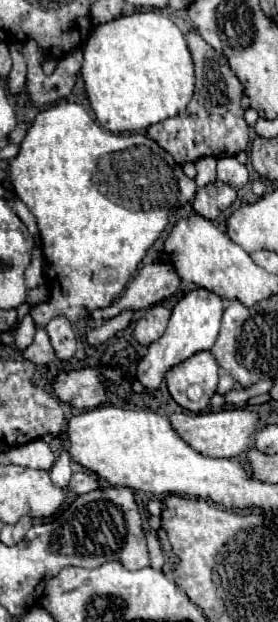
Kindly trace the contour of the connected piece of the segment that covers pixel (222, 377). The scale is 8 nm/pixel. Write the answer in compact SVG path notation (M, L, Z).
M221 368L221 370L219 370L219 388L217 388L217 392L219 392L219 394L227 394L227 392L233 390L233 388L235 388L233 376Z

